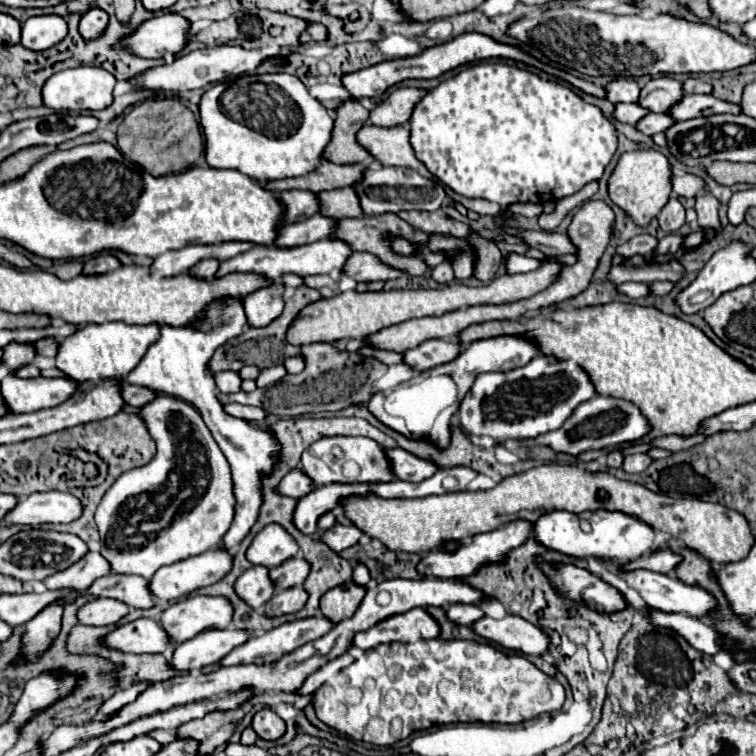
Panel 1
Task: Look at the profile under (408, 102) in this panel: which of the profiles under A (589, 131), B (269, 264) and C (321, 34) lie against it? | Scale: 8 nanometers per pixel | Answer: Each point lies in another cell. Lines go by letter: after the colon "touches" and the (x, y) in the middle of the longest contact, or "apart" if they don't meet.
A: touches (415, 107)
B: apart
C: apart

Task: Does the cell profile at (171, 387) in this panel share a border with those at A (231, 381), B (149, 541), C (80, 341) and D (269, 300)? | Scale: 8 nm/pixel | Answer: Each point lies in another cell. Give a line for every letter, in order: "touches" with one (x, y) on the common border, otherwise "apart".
A: touches (216, 383)
B: touches (218, 446)
C: touches (144, 355)
D: touches (244, 312)

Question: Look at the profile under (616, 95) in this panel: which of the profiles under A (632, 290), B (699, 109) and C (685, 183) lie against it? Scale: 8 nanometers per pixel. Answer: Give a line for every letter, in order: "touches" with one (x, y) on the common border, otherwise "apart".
A: apart
B: apart
C: apart

